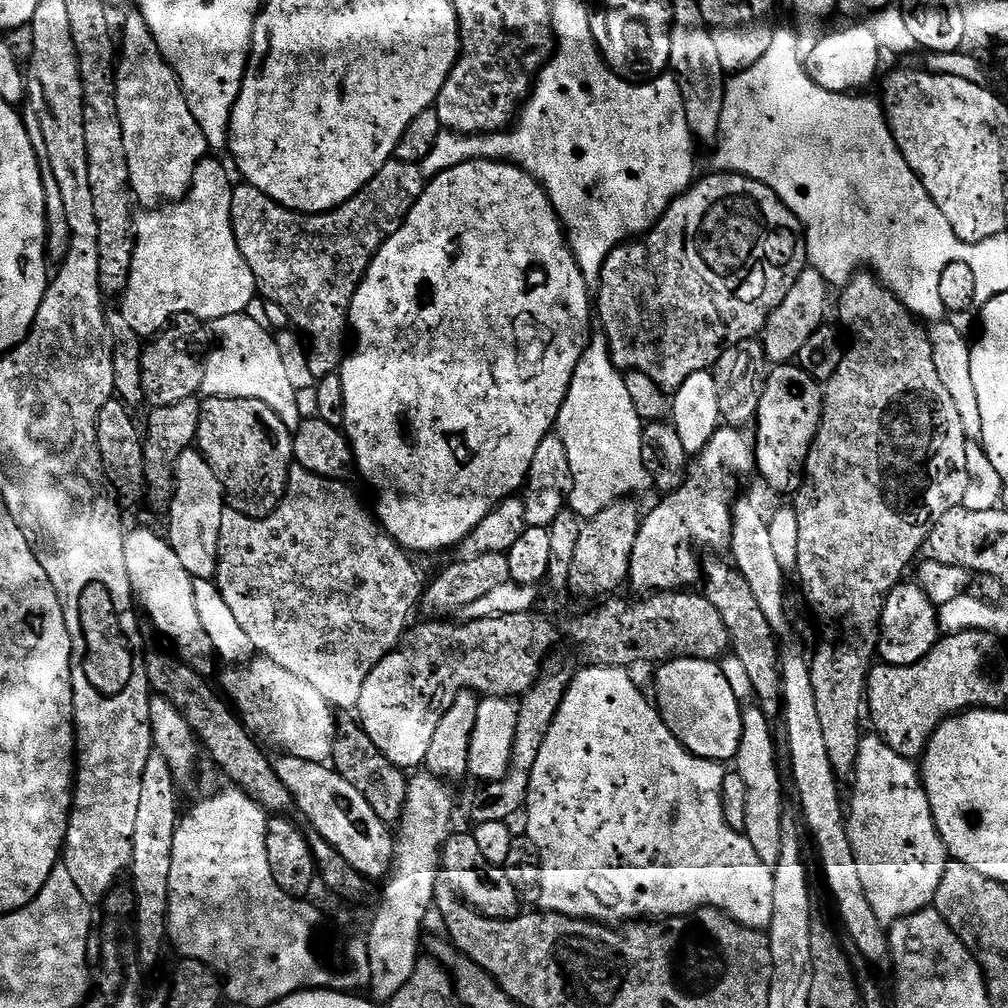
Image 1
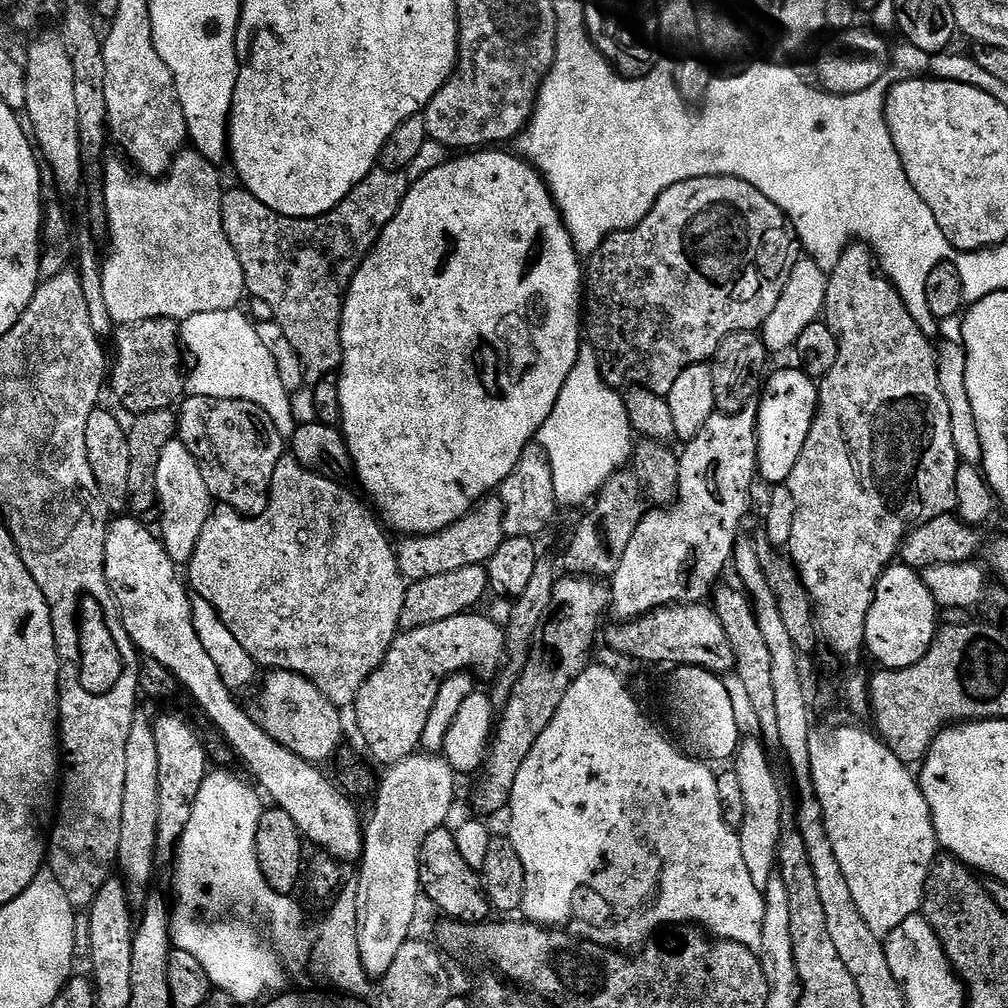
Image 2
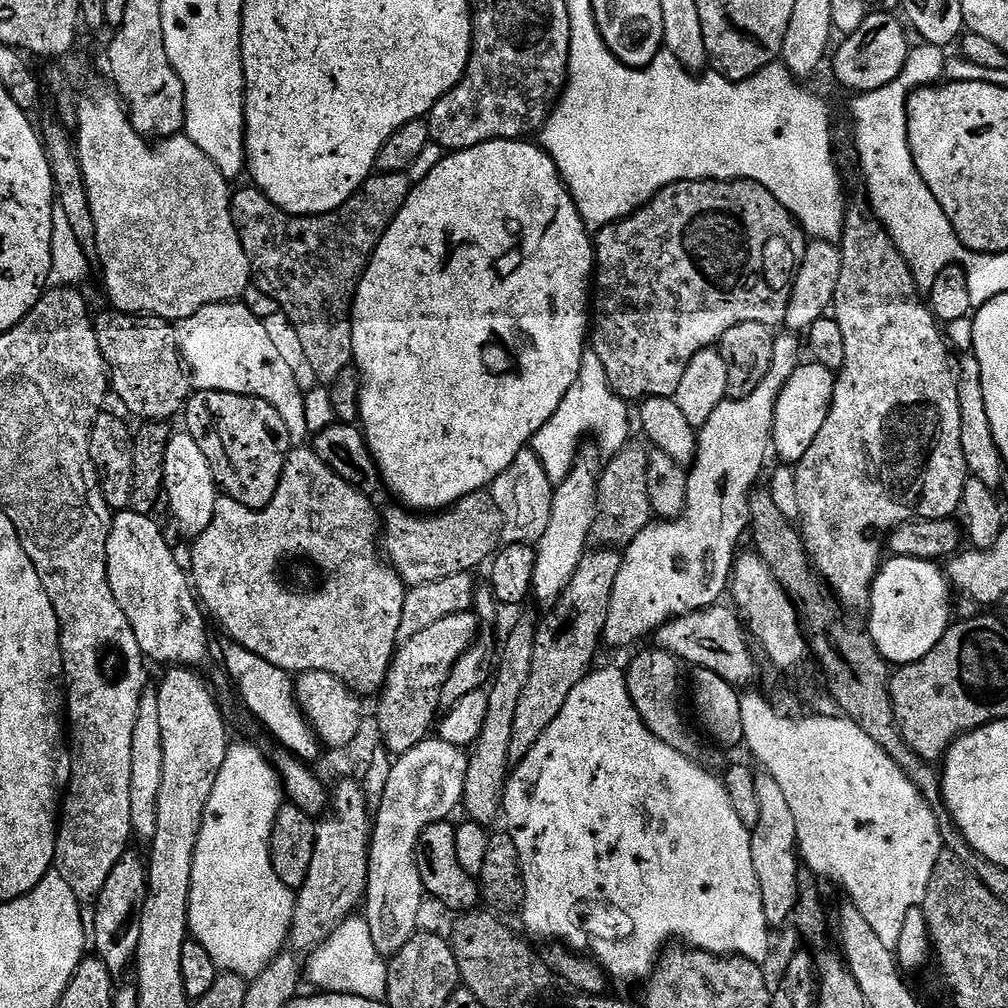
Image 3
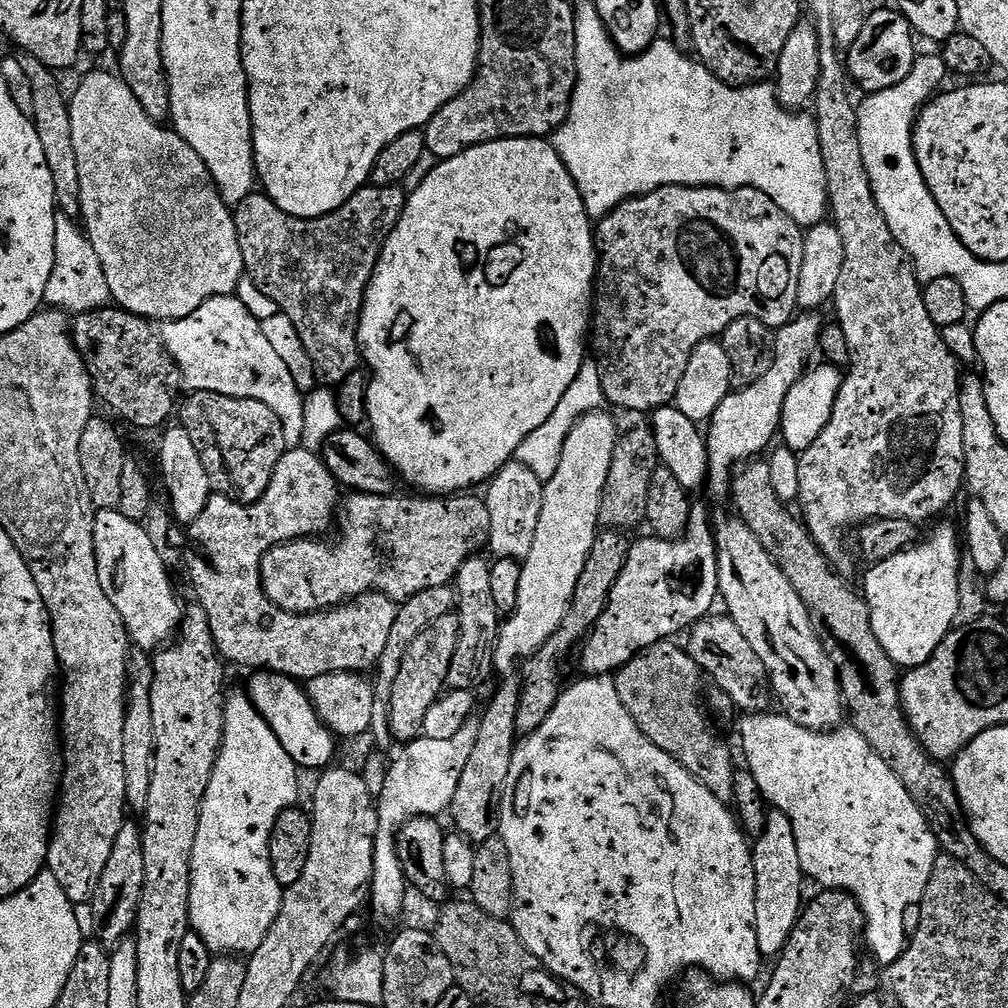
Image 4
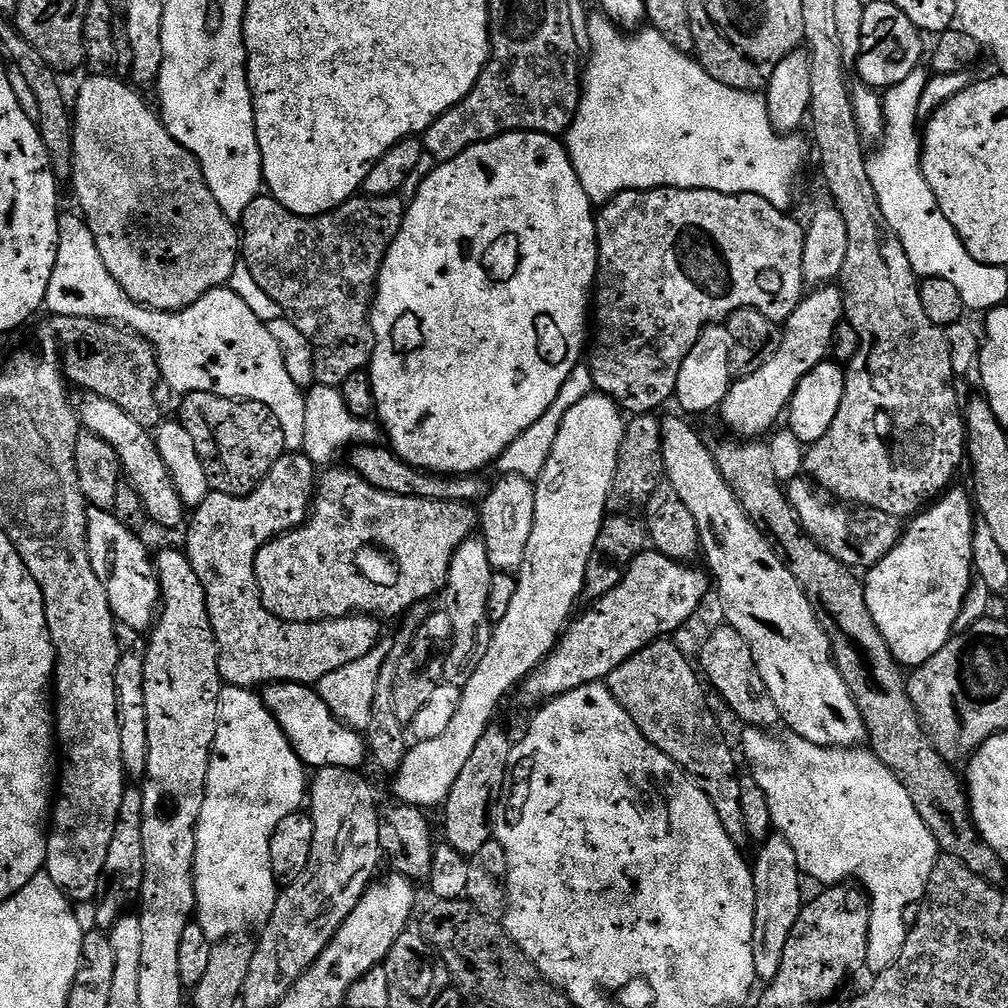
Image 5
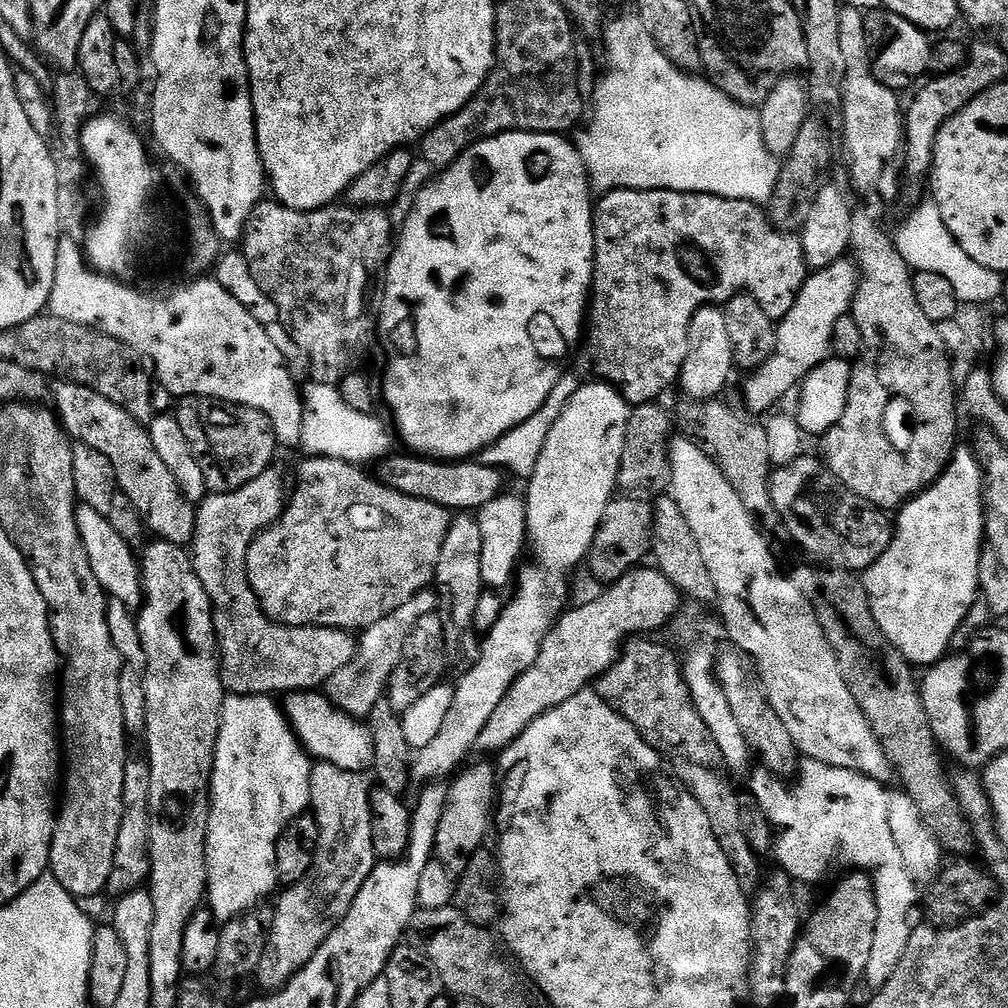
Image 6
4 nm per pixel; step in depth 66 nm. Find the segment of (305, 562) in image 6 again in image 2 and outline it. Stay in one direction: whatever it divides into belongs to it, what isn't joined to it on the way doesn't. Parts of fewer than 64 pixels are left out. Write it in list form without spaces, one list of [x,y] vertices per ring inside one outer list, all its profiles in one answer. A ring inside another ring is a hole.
[[[485,498],[462,519],[440,532],[431,532],[429,536],[405,535],[401,544],[398,544],[400,570],[404,573],[405,581],[413,582],[429,576],[449,574],[450,571],[462,570],[463,567],[475,564],[487,565],[506,539],[505,511],[503,499]]]

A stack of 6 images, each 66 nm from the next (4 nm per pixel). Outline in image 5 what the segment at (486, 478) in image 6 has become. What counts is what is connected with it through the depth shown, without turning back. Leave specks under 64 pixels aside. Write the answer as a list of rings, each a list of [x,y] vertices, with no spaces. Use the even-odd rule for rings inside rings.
[[[369,442],[356,446],[347,453],[347,463],[352,471],[359,474],[363,480],[370,482],[378,490],[386,494],[398,494],[410,498],[426,498],[427,500],[459,500],[461,502],[480,502],[487,496],[490,484],[483,480],[483,475],[442,476],[439,472],[429,472],[422,468],[410,466],[401,460],[391,447],[379,448],[379,443]]]

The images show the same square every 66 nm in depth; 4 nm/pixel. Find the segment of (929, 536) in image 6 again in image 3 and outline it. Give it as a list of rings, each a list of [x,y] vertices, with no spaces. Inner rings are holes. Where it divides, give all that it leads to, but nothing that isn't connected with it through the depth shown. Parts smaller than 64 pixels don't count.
[[[901,556],[885,559],[872,583],[872,598],[866,609],[866,631],[882,658],[892,666],[916,664],[926,658],[953,619],[952,596],[945,569],[937,561]]]

